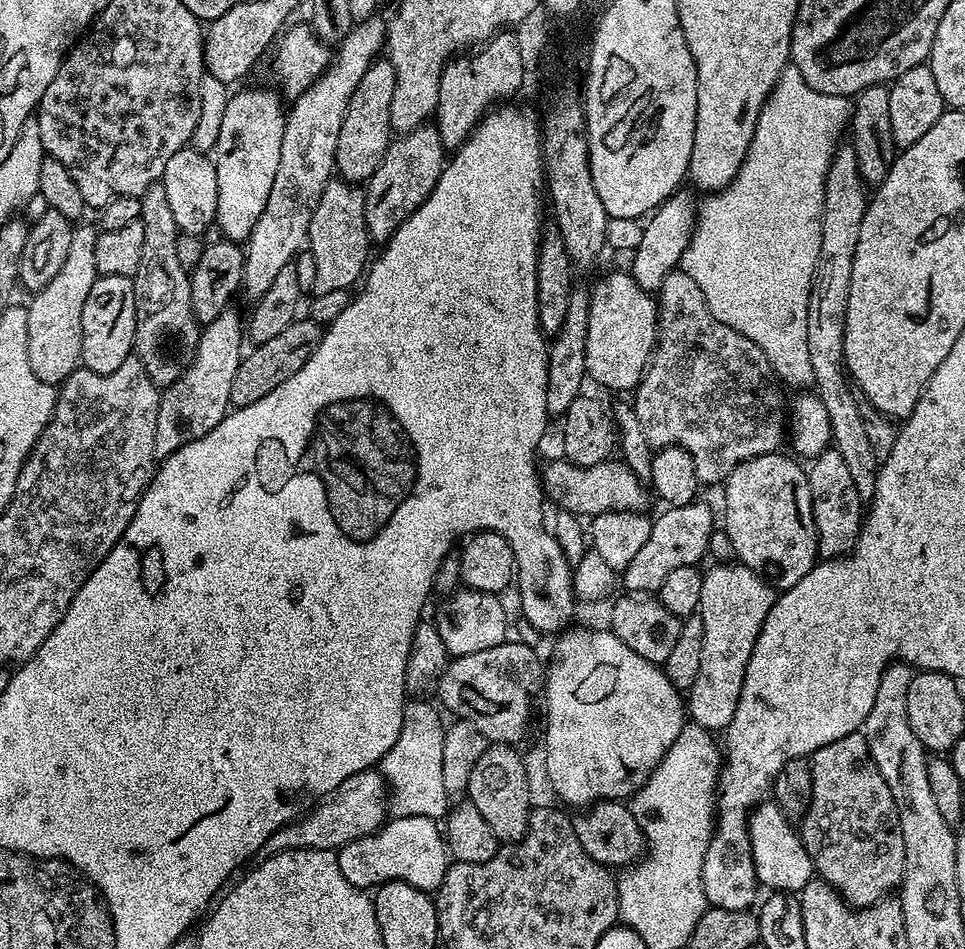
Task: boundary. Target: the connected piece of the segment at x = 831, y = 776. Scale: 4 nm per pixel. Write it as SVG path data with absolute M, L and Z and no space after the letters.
M857 730L830 742L813 752L810 757L813 790L808 812L799 821L800 840L806 854L810 854L815 875L825 880L831 888L839 892L842 899L853 908L869 908L895 893L904 877L904 843L900 811L886 786L886 778L874 766L870 746L863 731Z

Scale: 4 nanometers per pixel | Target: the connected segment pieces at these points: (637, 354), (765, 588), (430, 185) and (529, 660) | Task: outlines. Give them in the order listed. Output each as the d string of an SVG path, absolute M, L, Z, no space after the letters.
M608 270L590 288L588 333L586 334L586 373L593 385L604 380L632 380L639 384L644 369L656 351L658 304L653 293L642 290L630 274Z
M720 562L707 569L702 582L702 598L698 615L702 618L702 667L694 686L686 693L686 712L691 723L709 730L727 729L734 718L746 666L754 650L754 642L766 622L766 614L778 599L777 593L763 580L763 575L745 568L739 562Z
M423 124L389 143L387 154L366 182L364 190L364 221L375 243L387 243L402 222L433 192L445 166L446 149L435 125Z
M505 642L498 646L490 646L486 650L478 650L478 654L466 654L449 659L445 669L435 681L434 689L440 700L453 712L453 717L478 726L480 733L494 744L515 745L516 740L524 736L528 728L528 719L532 716L532 699L541 695L546 668L536 657L536 652L528 644L511 644Z

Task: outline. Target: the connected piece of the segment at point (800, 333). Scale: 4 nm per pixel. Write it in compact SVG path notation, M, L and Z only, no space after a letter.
M795 66L784 68L780 75L780 81L773 86L772 93L768 96L768 101L764 103L762 110L758 114L754 138L750 142L748 153L738 170L738 174L727 186L721 188L720 191L705 195L703 197L704 201L700 204L700 209L698 207L695 209L692 237L688 239L688 245L684 251L682 261L682 271L690 274L690 278L694 278L694 282L698 282L698 286L702 290L702 294L706 298L706 302L710 306L710 310L717 322L730 326L734 330L738 330L738 334L750 338L750 342L754 342L762 350L762 354L766 354L766 358L773 370L776 371L777 377L787 387L789 384L792 388L800 388L796 390L807 389L814 380L814 369L810 364L809 347L806 346L808 303L810 302L810 294L812 293L814 270L818 262L818 250L822 246L822 210L824 209L826 174L828 173L832 156L836 153L836 149L842 140L840 131L843 128L845 131L849 127L849 124L849 97L835 96L834 94L818 94L818 90L806 86L802 74Z

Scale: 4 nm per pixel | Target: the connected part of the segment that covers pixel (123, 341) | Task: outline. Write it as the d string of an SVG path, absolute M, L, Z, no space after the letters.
M97 275L94 286L90 288L90 295L86 298L86 306L82 306L82 350L80 351L80 359L83 367L94 370L98 374L110 374L114 370L118 370L118 366L122 366L122 362L126 362L126 358L133 355L134 345L136 342L136 295L134 294L134 280L130 276L101 276Z

